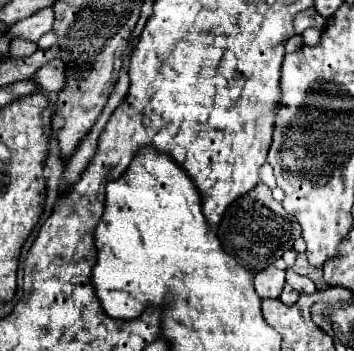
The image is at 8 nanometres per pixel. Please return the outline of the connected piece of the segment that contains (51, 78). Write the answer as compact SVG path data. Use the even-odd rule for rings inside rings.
M59 60L47 62L35 74L35 82L39 84L39 88L47 92L59 92L61 86L65 86L65 62L59 62Z

